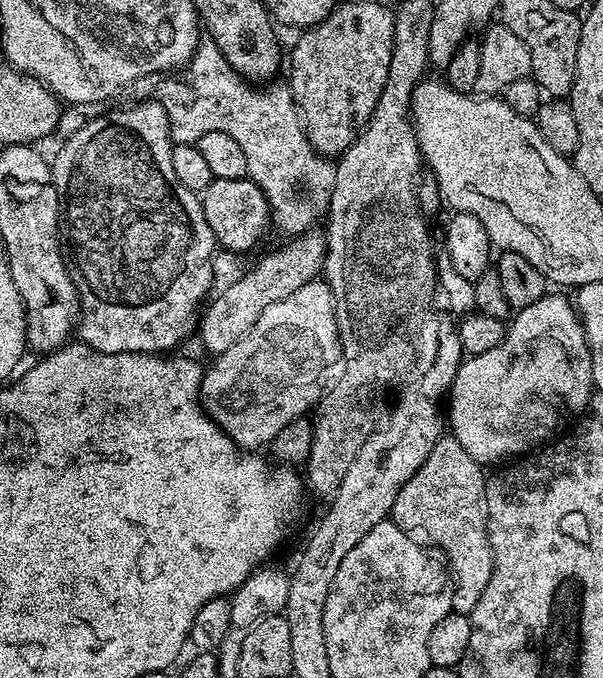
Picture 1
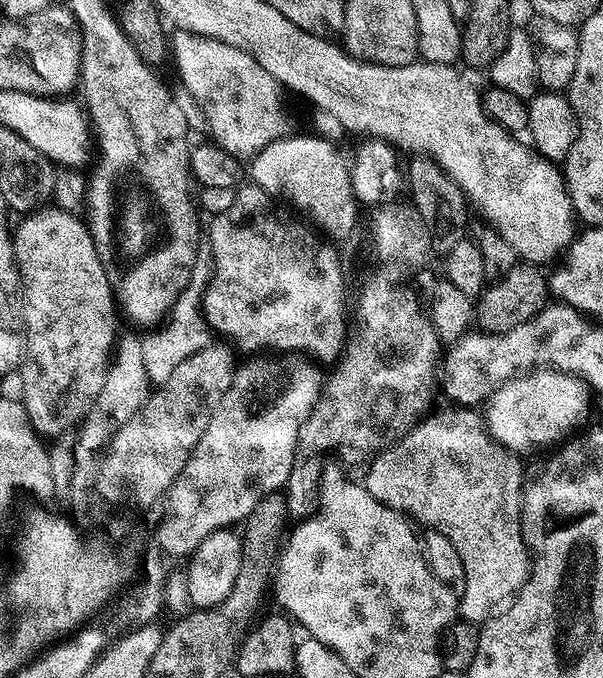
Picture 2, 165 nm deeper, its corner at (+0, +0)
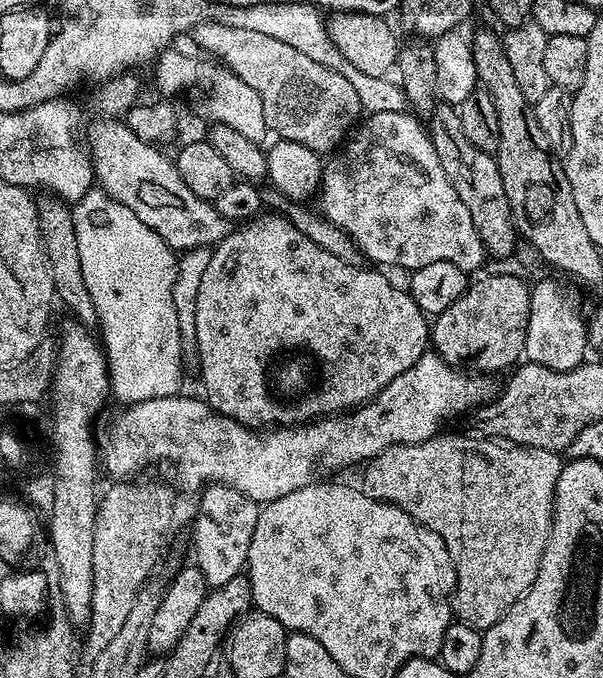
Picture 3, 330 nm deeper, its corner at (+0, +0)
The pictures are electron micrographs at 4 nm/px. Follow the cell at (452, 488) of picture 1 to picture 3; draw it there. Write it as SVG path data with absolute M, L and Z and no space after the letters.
M437 434L430 437L428 441L418 442L414 445L394 445L363 465L364 484L362 483L362 491L375 500L385 500L388 504L396 504L403 512L410 514L410 518L414 518L424 528L430 529L434 534L438 534L438 538L442 538L456 571L455 615L463 623L469 624L471 628L483 630L494 626L494 622L502 619L538 578L540 563L544 558L544 551L548 545L548 536L552 532L552 503L556 497L556 483L560 477L562 460L560 460L561 457L557 453L550 450L505 446L492 438L472 436L444 436L444 434Z

